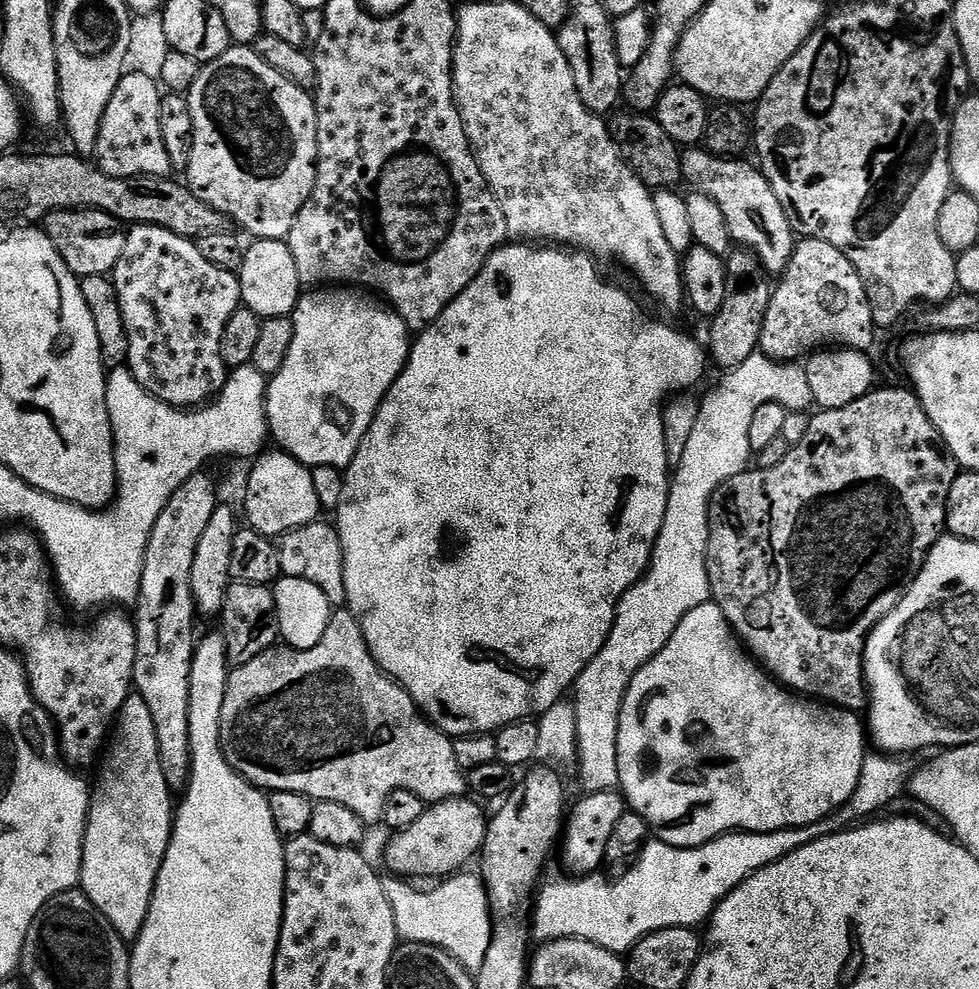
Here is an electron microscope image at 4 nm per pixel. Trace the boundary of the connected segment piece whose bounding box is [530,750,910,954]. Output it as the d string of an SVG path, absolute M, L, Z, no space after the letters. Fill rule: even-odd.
M869 751L852 799L819 824L783 828L777 832L737 830L697 848L675 848L656 842L653 848L652 845L645 847L636 865L616 878L613 884L604 874L541 883L530 916L532 935L540 942L573 936L617 954L628 954L643 936L660 928L695 929L696 924L703 925L720 901L725 900L750 874L818 838L833 836L865 818L883 813L880 811L887 804L894 803L903 792L905 795L910 784L910 768L900 760L903 759L896 754Z

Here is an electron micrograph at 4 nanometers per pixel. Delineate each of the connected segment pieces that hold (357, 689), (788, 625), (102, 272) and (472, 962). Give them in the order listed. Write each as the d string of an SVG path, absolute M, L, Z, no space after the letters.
M347 610L333 611L318 646L310 646L310 650L305 652L299 652L297 648L287 646L273 646L267 648L258 658L250 658L250 662L237 664L229 671L226 698L222 702L220 745L225 758L228 759L228 765L239 776L255 784L257 788L268 792L294 790L298 794L308 796L313 802L321 800L342 802L342 806L354 810L354 814L358 814L358 818L362 818L368 826L381 823L382 806L386 806L386 798L390 798L394 790L410 790L423 798L425 802L455 800L469 791L468 777L465 769L460 768L454 758L454 746L448 733L440 731L431 720L425 717L401 684L397 684L392 677L380 671L378 662L372 657L372 651L368 649L368 644L364 641L364 635L359 622L356 621L355 614Z
M873 387L858 402L841 408L825 408L812 416L810 426L802 442L789 447L786 458L778 466L753 467L747 472L722 482L712 496L708 507L708 545L706 546L706 570L710 582L711 603L717 604L726 614L728 625L746 645L747 651L783 687L804 698L815 698L837 708L860 710L867 705L868 689L864 678L864 643L872 629L906 594L912 580L920 573L924 559L940 537L946 532L946 510L950 498L950 486L958 475L955 458L948 453L944 440L938 434L934 422L926 414L922 402L911 387Z
M67 208L57 212L49 212L42 221L42 231L54 242L54 250L62 254L62 262L70 266L70 270L77 278L85 276L108 276L112 267L122 258L122 246L126 246L126 228L121 221L110 214L98 211L97 208Z
M388 874L383 877L384 889L392 903L394 910L394 922L396 923L396 934L401 941L418 942L419 944L433 944L444 948L452 955L462 967L469 972L476 973L486 958L486 950L490 946L492 937L492 909L488 907L488 891L484 888L483 879L479 875L464 876L465 874L453 874L441 879L437 888L429 892L419 892L411 888L411 883Z

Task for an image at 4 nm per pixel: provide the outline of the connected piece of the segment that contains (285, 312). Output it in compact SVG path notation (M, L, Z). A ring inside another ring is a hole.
M253 239L251 243L245 247L244 261L238 273L243 307L254 310L254 314L264 320L279 316L291 317L302 295L298 266L294 266L294 254L290 254L284 240Z

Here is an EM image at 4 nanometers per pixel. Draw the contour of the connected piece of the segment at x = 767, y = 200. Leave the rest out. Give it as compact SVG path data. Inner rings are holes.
M700 146L689 147L680 161L683 179L689 180L693 189L705 192L714 198L714 202L718 202L733 241L753 252L765 272L784 273L791 260L794 233L786 218L786 210L782 210L782 202L774 198L774 190L770 190L770 182L759 167L755 163L747 164L744 158L712 156Z

